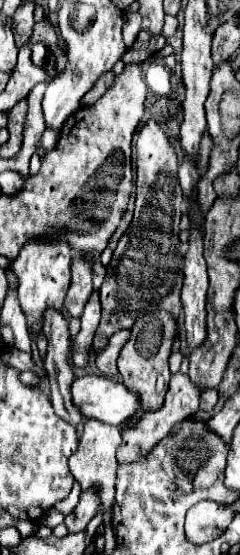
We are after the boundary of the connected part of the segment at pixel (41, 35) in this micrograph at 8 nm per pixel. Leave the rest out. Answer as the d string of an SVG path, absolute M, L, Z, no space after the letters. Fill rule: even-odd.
M43 17L41 21L35 23L31 39L41 41L47 47L47 51L55 57L55 69L57 71L63 71L67 67L67 51L65 51L65 47L59 45L59 39L55 35L55 27L49 21L49 17Z

